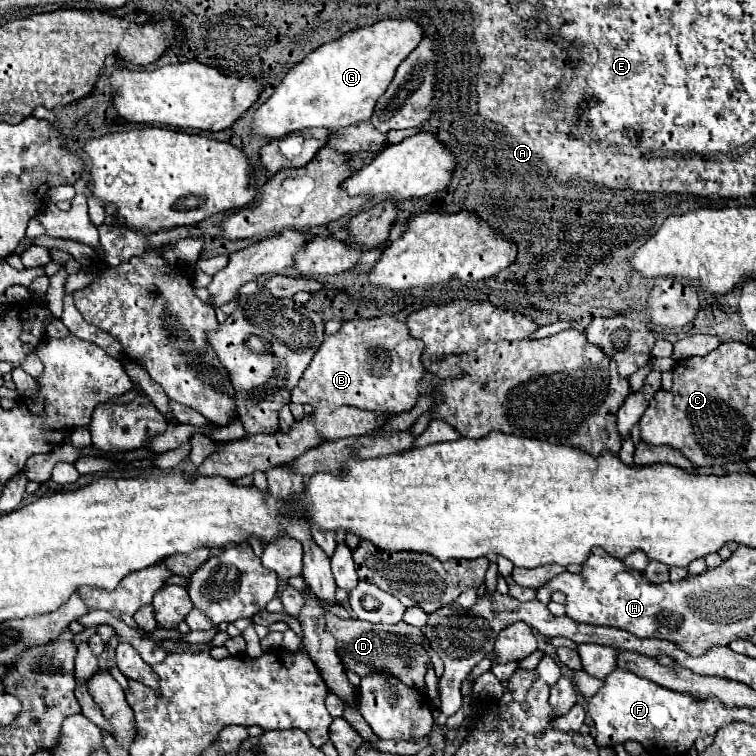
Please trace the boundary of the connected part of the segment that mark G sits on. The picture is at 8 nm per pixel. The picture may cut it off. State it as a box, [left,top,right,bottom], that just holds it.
[253,19,423,139]

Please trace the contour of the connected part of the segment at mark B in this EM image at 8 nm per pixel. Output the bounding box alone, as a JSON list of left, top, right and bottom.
[291,315,423,415]

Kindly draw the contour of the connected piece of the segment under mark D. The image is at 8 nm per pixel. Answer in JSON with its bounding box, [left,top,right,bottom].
[325,613,429,691]

